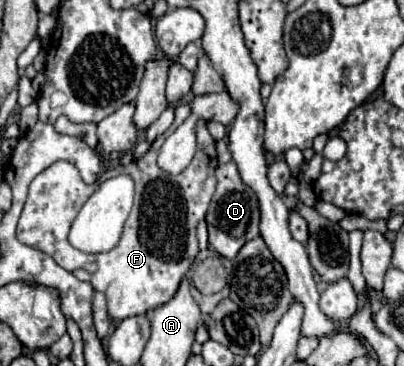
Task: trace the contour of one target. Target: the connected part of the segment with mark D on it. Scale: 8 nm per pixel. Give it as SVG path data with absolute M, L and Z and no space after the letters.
M233 161L217 167L217 181L219 185L205 217L209 229L209 243L221 257L233 259L247 241L259 237L259 201L253 189L241 181L239 169Z

